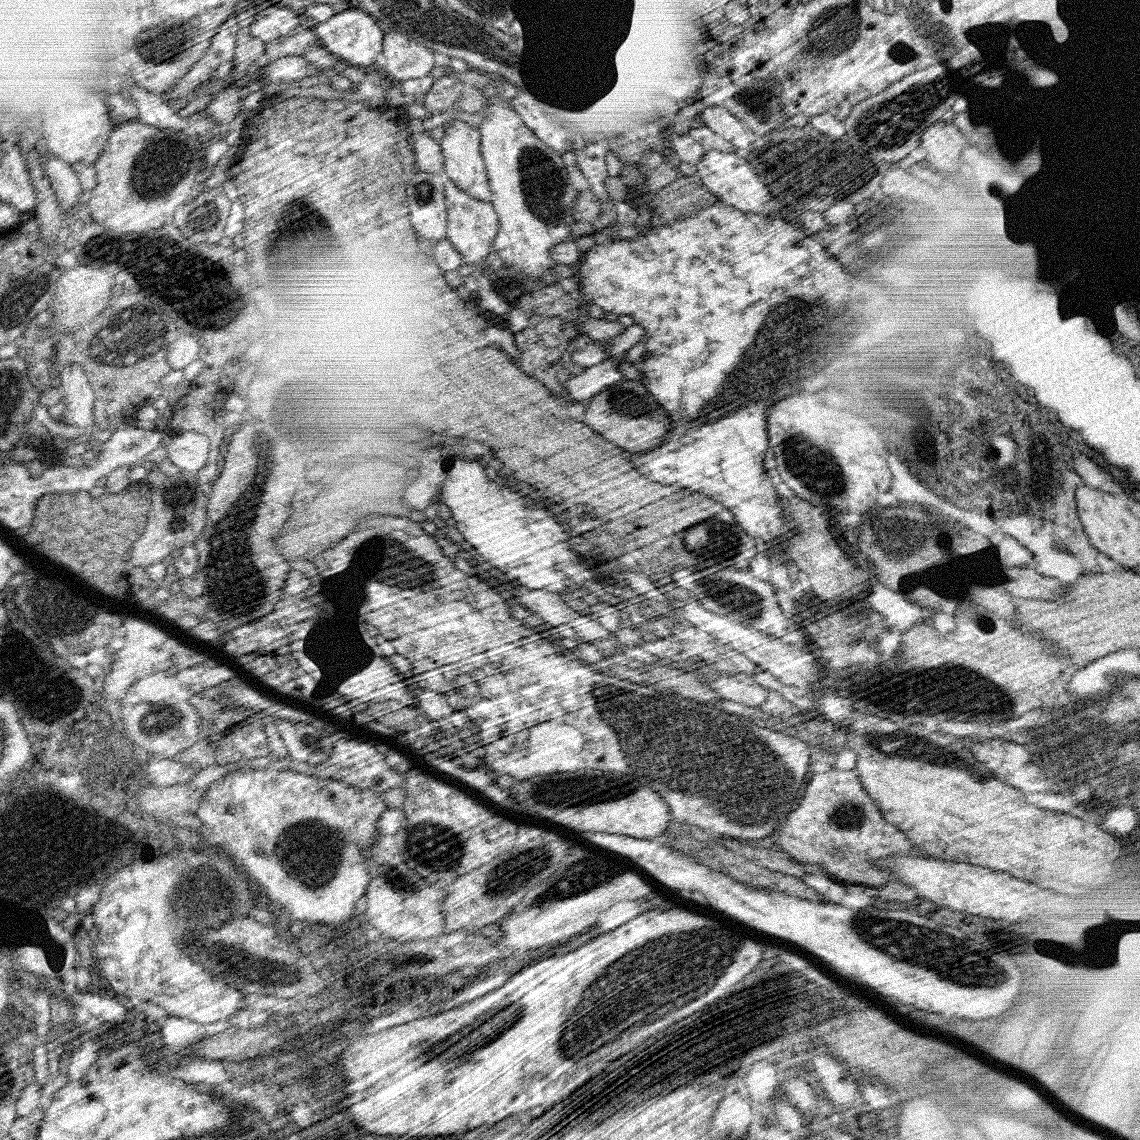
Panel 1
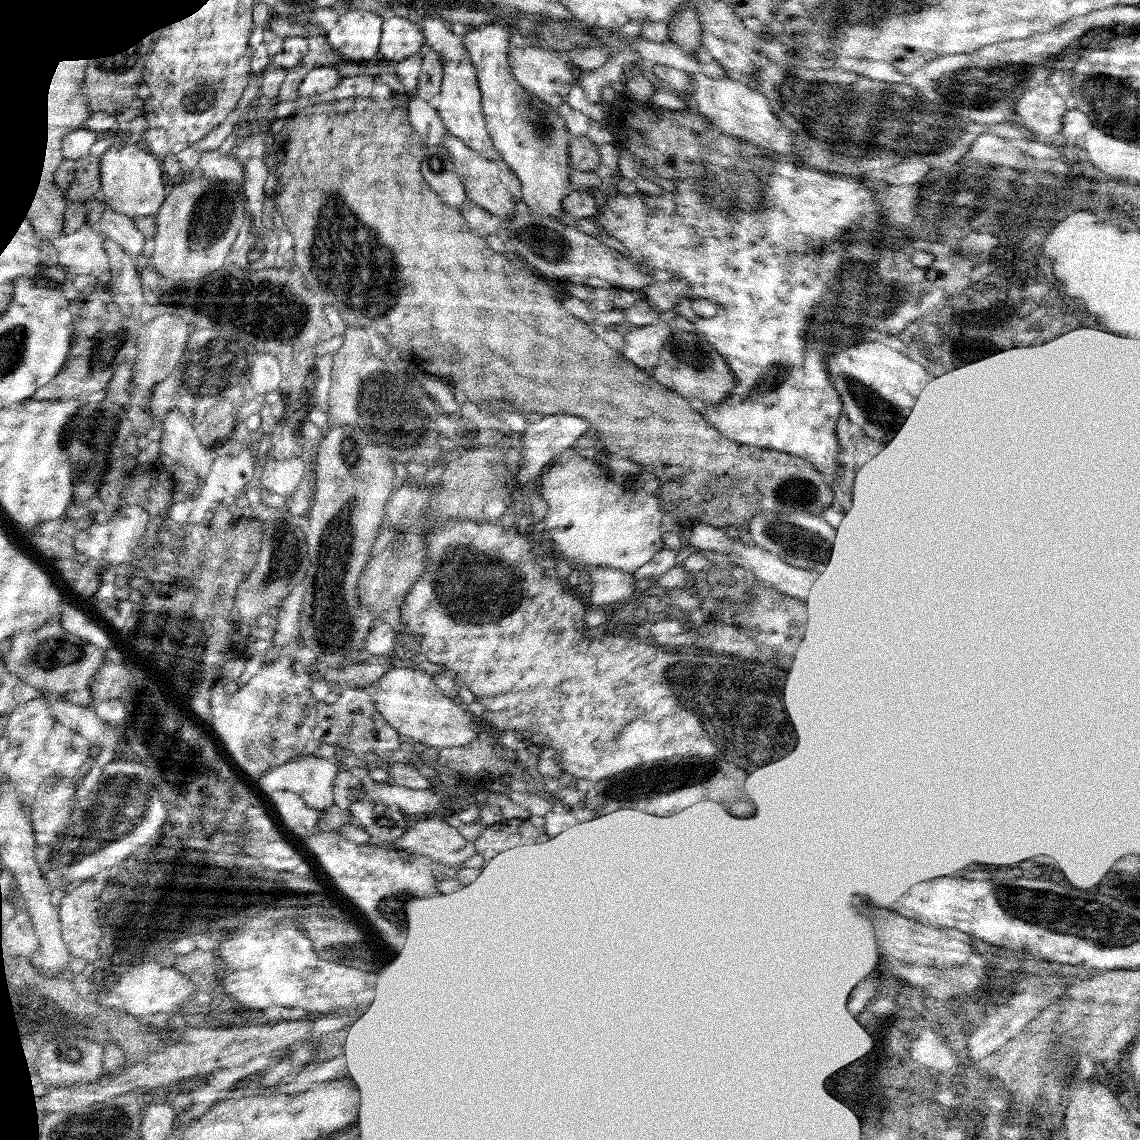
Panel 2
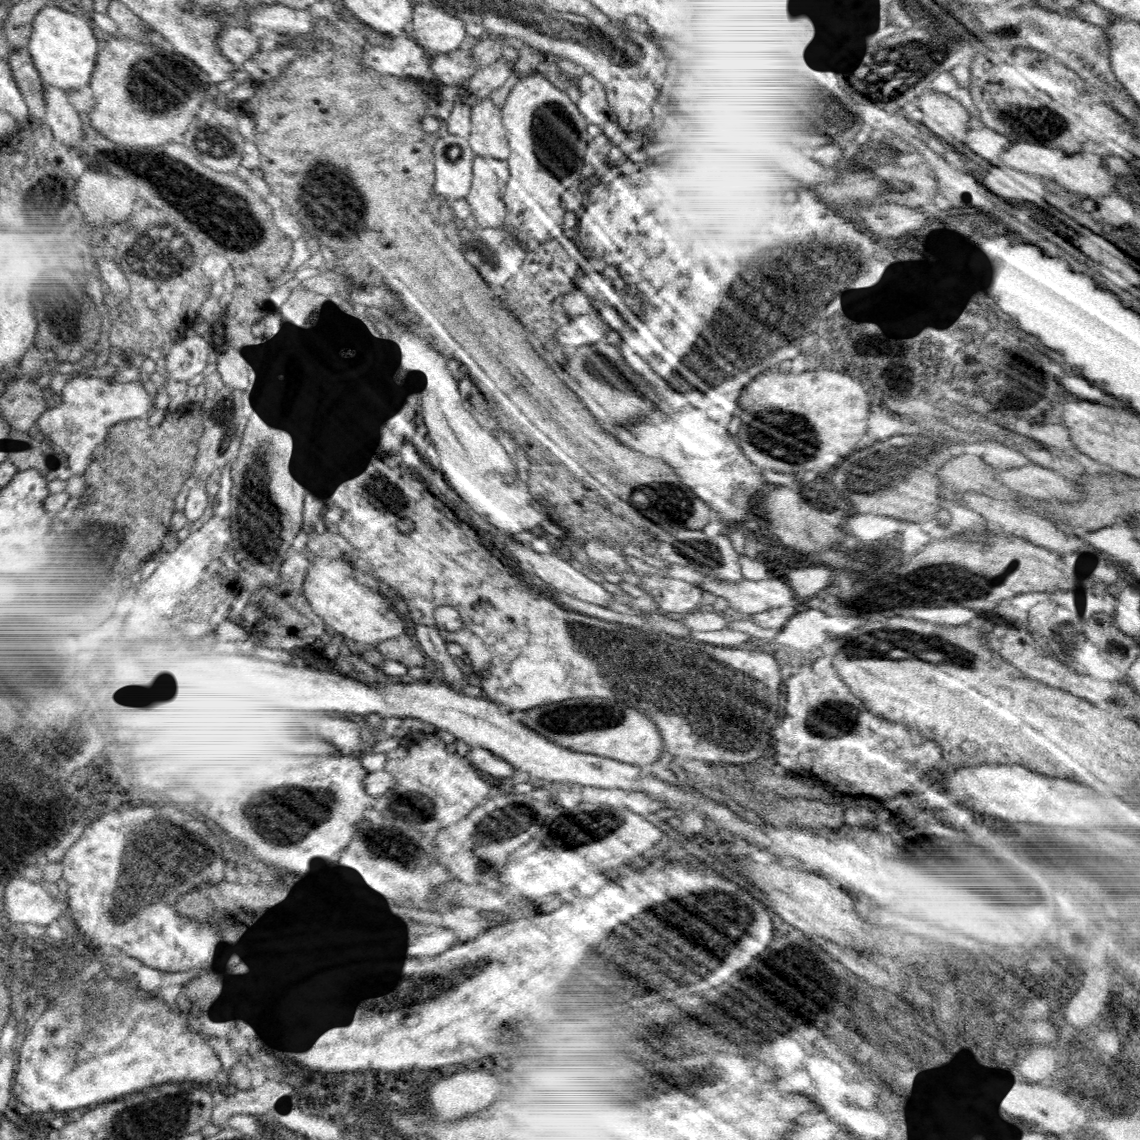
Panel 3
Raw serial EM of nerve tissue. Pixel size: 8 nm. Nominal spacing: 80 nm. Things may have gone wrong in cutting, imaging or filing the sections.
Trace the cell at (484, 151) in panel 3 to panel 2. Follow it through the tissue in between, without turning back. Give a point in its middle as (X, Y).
(460, 107)

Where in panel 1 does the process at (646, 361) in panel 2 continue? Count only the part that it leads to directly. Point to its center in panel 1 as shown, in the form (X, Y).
(582, 388)

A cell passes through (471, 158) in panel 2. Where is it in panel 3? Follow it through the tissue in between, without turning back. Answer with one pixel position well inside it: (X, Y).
(490, 178)

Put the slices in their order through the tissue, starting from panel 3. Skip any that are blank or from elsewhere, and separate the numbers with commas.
3, 1, 2

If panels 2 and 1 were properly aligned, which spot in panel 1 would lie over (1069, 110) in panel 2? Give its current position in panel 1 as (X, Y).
(956, 139)

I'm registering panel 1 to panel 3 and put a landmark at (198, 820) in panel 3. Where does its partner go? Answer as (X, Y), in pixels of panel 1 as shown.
(233, 855)

